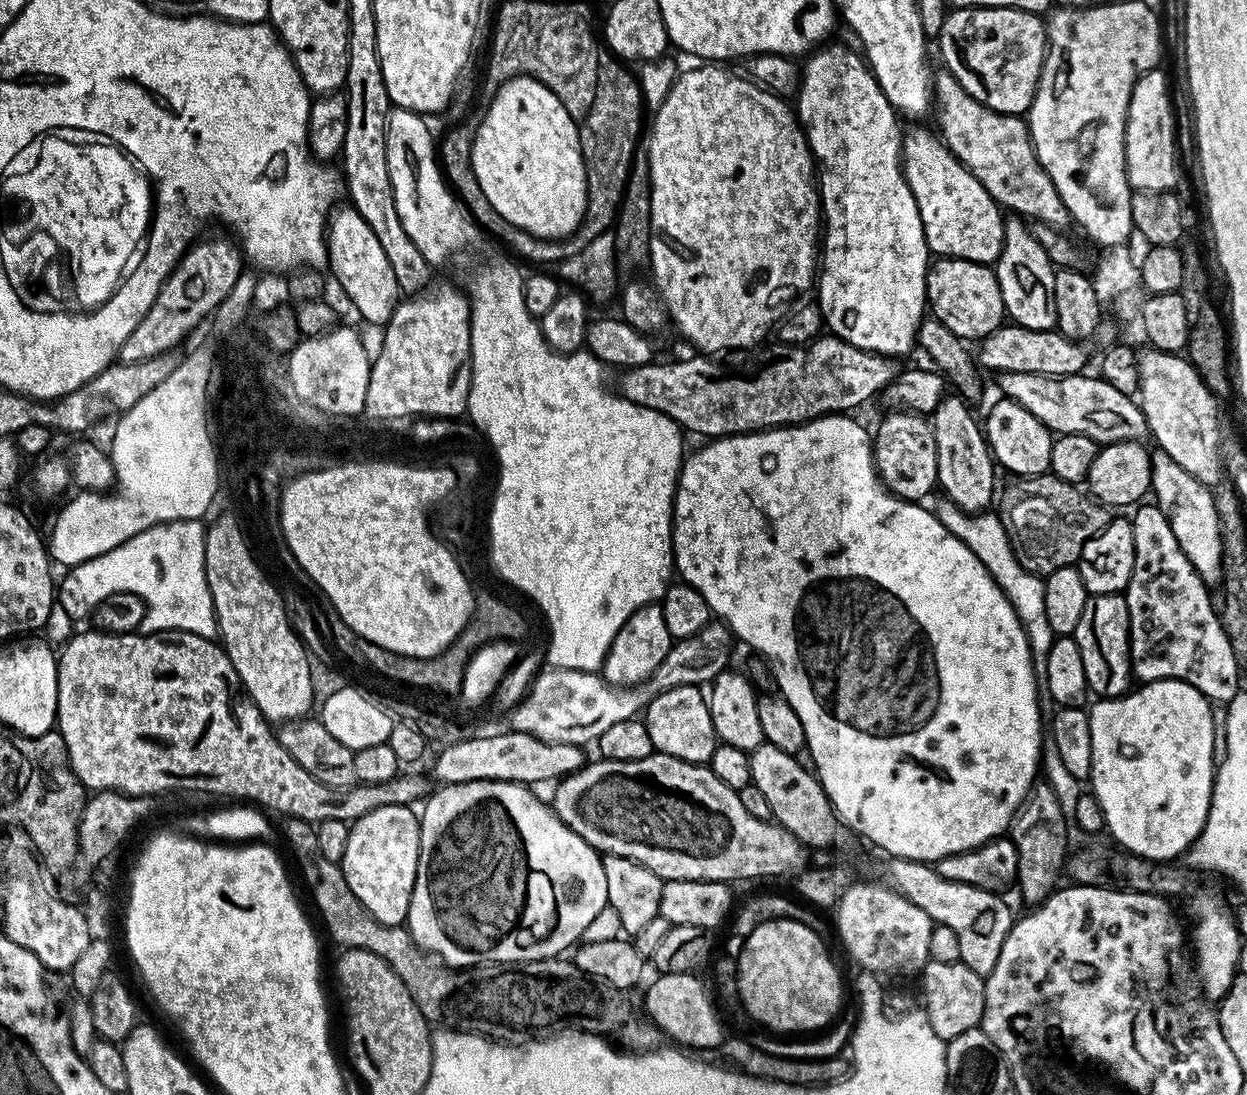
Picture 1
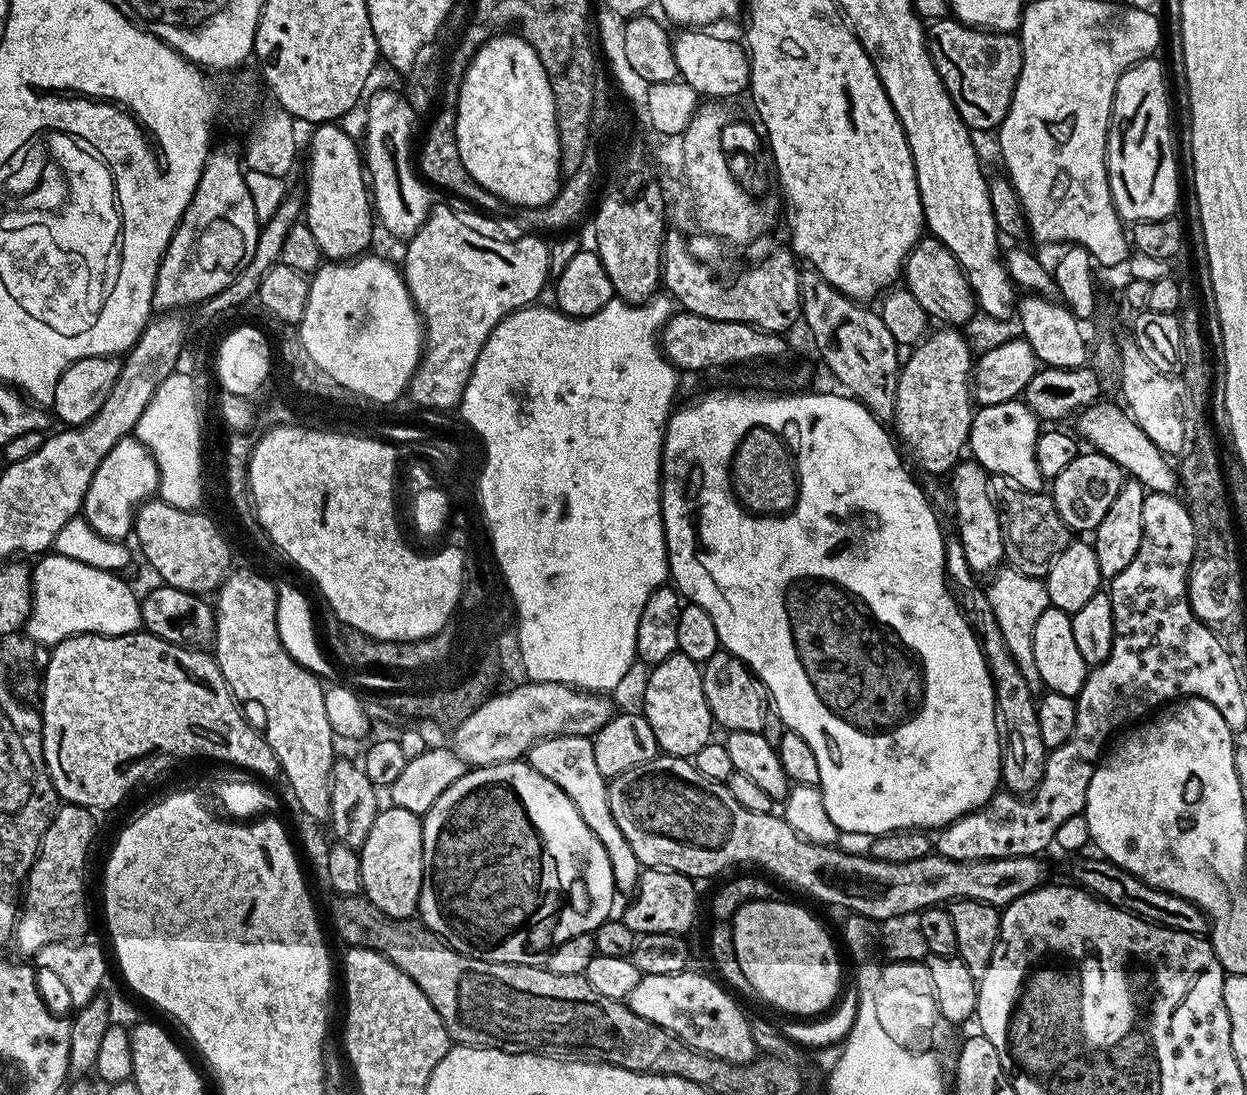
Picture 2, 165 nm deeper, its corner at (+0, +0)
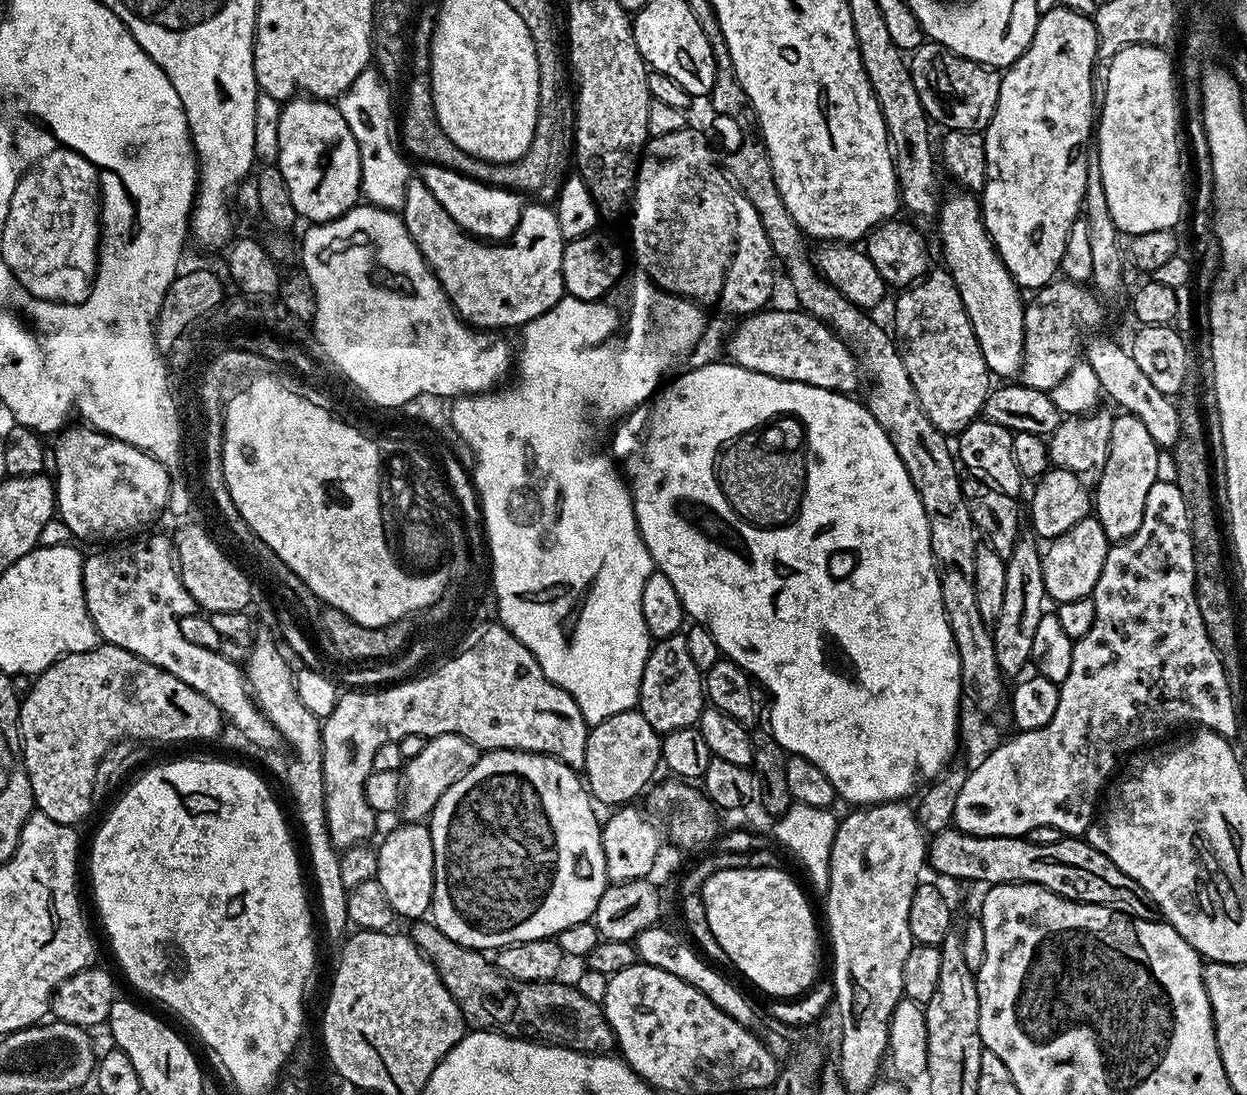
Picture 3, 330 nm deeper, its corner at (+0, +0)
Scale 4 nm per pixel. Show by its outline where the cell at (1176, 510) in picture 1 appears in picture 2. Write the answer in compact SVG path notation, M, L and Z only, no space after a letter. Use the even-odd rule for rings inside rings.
M1097 402L1079 413L1081 432L1079 435L1081 437L1084 435L1092 443L1089 445L1095 451L1110 457L1131 479L1143 484L1148 492L1175 493L1178 488L1178 472L1173 465L1172 468L1168 465L1171 464L1169 457L1160 452L1158 446L1150 442L1150 438L1146 438L1144 431L1119 403L1118 405L1104 403Z

